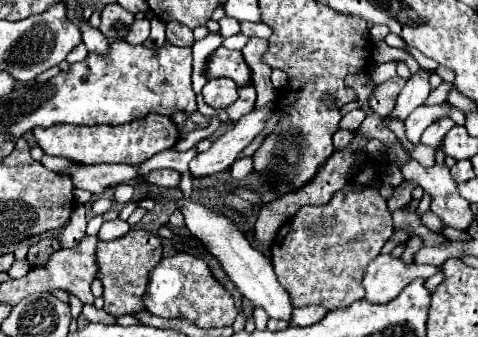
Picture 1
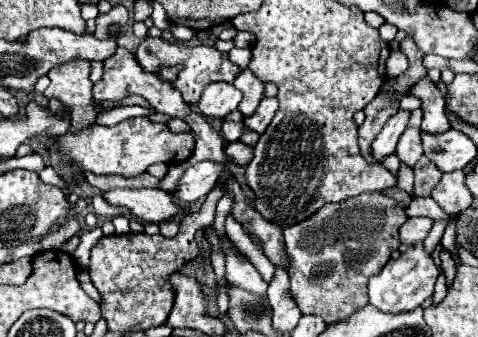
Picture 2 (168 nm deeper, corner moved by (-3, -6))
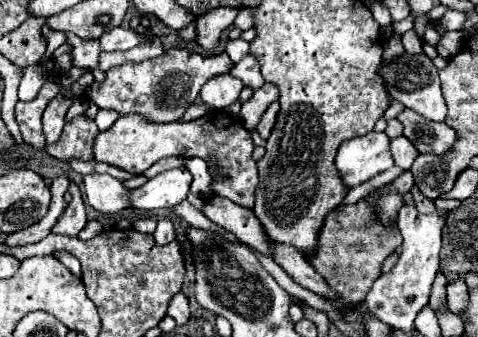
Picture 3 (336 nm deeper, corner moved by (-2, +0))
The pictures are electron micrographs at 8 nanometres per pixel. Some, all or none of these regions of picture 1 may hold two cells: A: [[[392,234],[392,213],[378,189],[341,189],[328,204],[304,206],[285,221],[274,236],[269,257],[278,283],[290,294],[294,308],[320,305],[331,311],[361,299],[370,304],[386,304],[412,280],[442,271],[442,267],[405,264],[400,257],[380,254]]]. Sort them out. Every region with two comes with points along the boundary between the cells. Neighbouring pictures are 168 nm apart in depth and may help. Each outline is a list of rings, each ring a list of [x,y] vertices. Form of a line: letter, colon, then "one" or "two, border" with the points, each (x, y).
A: two, border (380, 254), (364, 270), (361, 280), (364, 298)

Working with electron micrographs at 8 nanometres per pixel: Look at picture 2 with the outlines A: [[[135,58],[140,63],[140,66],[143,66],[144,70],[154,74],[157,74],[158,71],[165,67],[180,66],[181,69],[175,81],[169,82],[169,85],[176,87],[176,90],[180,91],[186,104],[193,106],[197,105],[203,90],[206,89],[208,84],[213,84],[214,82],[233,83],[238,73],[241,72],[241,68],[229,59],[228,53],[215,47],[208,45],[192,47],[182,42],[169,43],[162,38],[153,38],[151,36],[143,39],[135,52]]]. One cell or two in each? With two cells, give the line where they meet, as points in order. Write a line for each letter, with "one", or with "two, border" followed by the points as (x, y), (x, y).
A: one

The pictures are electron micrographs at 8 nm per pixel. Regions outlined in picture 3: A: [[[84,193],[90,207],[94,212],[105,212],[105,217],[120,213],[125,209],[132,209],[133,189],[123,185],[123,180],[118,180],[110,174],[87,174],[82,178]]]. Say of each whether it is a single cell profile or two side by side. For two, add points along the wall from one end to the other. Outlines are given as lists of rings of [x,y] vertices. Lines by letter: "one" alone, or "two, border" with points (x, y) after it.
A: one

